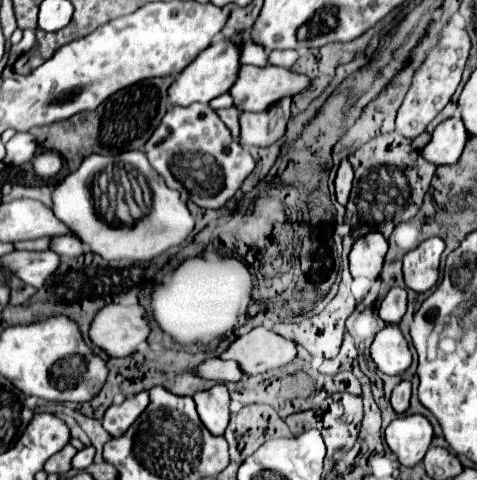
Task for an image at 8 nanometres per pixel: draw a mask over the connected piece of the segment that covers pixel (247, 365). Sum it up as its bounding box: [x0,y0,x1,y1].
[220,327,296,377]

